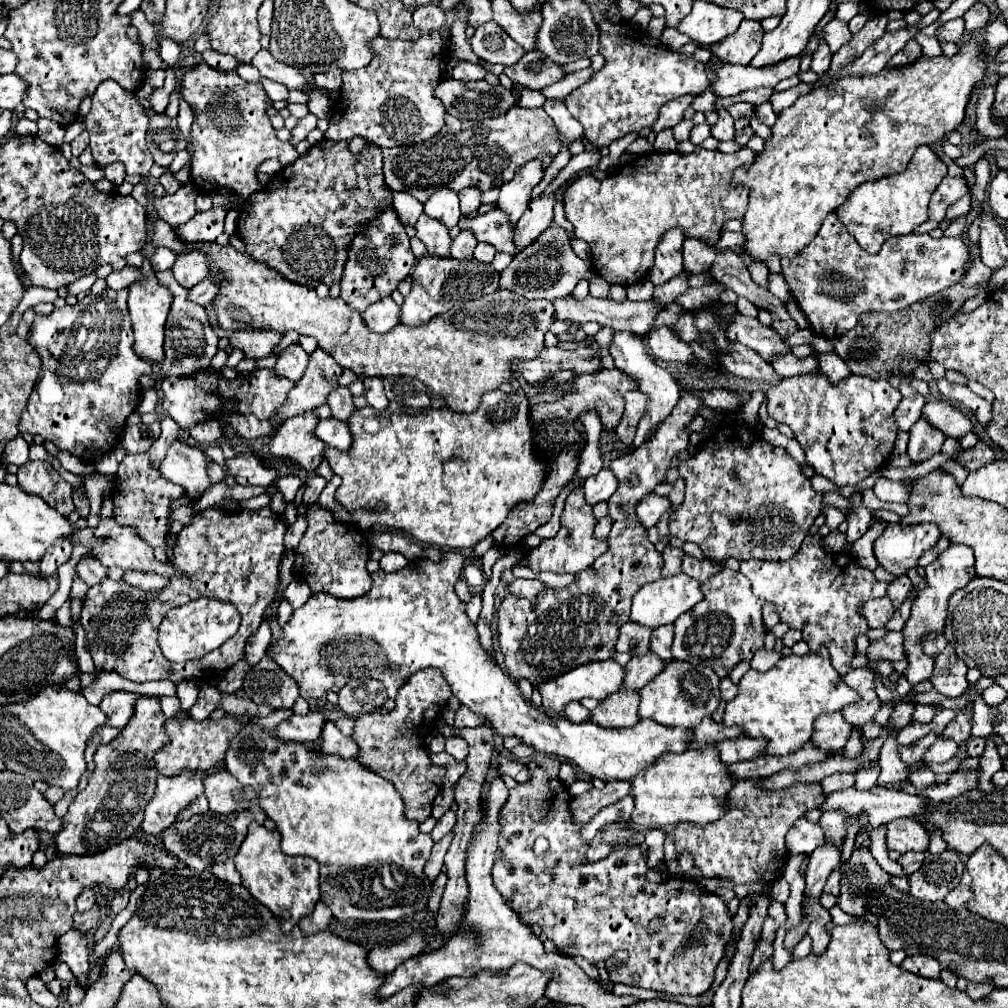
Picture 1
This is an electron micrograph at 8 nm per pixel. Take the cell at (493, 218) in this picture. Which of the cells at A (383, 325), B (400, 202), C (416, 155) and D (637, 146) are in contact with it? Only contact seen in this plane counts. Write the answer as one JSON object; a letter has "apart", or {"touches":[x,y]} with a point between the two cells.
{"A":"apart","B":"apart","C":"apart","D":"apart"}

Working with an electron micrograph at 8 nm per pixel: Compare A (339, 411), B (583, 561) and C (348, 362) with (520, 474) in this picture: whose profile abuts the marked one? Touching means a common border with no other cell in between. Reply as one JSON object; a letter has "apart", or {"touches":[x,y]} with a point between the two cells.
{"A":{"touches":[350,415]},"B":"apart","C":{"touches":[470,411]}}

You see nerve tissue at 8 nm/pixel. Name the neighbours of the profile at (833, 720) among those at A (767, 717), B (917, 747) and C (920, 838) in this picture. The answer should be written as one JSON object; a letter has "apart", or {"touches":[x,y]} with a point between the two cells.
{"A":{"touches":[818,717]},"B":"apart","C":"apart"}

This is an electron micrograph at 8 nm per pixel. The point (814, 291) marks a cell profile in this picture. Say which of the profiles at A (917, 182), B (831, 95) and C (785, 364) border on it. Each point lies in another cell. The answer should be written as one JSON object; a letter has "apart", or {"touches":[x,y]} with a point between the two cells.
{"A":{"touches":[859,244]},"B":{"touches":[811,240]},"C":"apart"}

